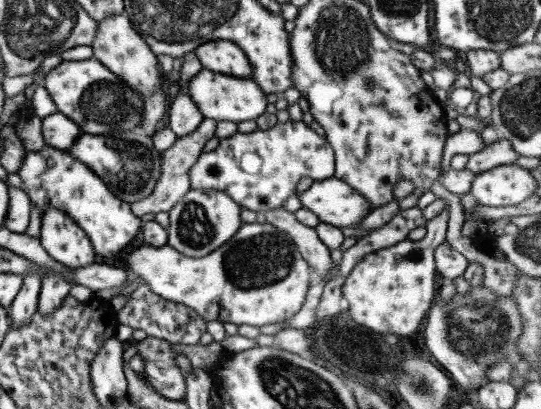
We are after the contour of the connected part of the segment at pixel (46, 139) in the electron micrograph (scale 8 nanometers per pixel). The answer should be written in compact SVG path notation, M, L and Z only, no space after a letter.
M60 112L41 118L40 135L43 142L60 150L66 150L80 135L80 129Z

